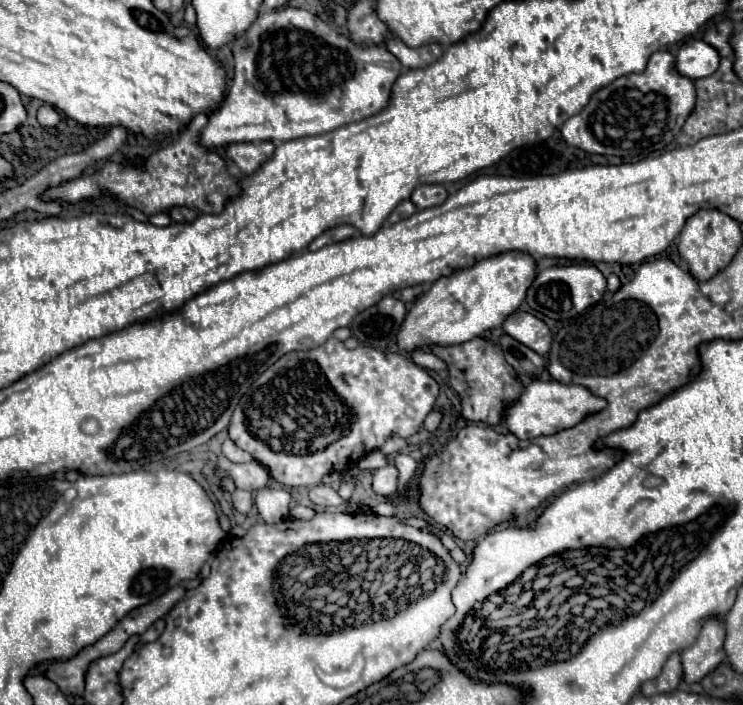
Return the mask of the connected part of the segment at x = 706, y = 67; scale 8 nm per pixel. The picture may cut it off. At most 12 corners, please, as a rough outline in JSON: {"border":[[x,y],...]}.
{"border":[[702,38],[686,40],[676,54],[690,80],[714,74],[720,56]]}

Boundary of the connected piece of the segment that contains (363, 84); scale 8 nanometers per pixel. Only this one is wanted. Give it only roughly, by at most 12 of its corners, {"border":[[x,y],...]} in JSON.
{"border":[[292,6],[232,42],[206,148],[324,134],[402,64]]}

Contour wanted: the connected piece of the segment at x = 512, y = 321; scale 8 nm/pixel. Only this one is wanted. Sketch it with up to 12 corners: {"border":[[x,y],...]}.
{"border":[[514,312],[504,332],[542,356],[550,350],[548,326]]}

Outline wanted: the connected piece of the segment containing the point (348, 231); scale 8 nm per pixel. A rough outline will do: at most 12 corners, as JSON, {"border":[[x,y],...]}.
{"border":[[334,226],[326,230],[308,246],[328,246],[330,242],[342,242],[356,234],[354,226]]}

